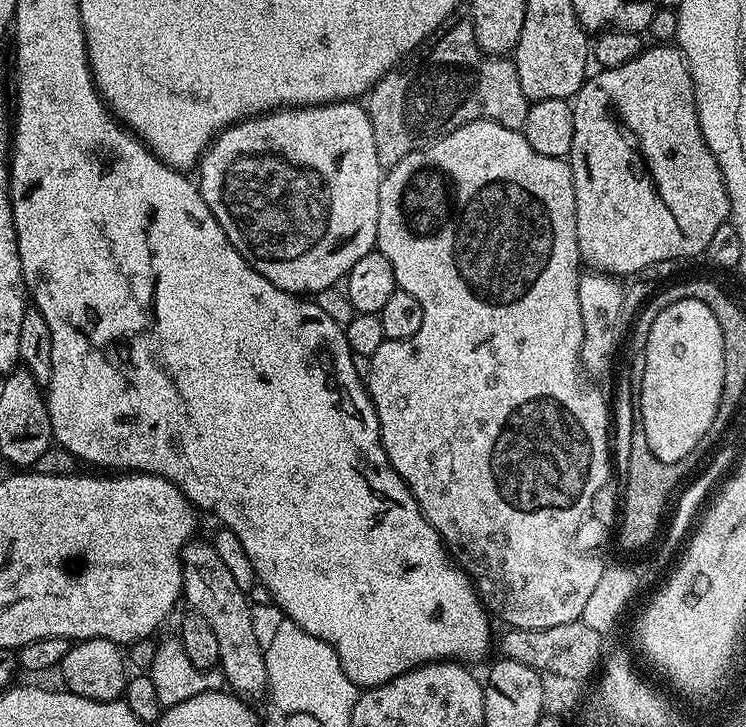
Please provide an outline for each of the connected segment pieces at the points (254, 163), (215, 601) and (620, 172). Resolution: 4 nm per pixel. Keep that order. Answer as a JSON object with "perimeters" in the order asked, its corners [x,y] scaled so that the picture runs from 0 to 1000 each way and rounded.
{"perimeters":[[[[449,138],[445,143],[416,143],[412,146],[382,146],[369,154],[357,154],[320,165],[318,171],[307,171],[299,182],[286,190],[265,227],[265,257],[276,283],[292,300],[292,311],[308,327],[308,333],[330,355],[332,365],[351,382],[367,388],[385,402],[398,404],[422,404],[449,396],[465,381],[466,373],[480,360],[480,355],[491,355],[504,341],[504,318],[507,316],[507,261],[512,228],[507,223],[507,205],[501,201],[501,173],[496,173],[493,150],[487,142],[471,138]]],[[[263,740],[253,747],[244,766],[247,772],[245,824],[252,825],[251,835],[256,840],[271,845],[276,856],[282,856],[282,867],[287,867],[287,878],[292,878],[292,915],[300,926],[304,945],[312,953],[327,960],[354,957],[359,949],[359,928],[354,909],[351,875],[343,871],[343,858],[338,854],[339,832],[334,827],[334,816],[314,801],[308,784],[303,784],[298,768],[292,768],[292,757],[277,741]]],[[[879,61],[865,65],[845,85],[822,94],[804,94],[795,98],[784,109],[783,117],[772,127],[765,139],[769,157],[769,195],[764,210],[767,243],[769,245],[769,283],[772,285],[772,320],[775,322],[775,344],[779,359],[784,365],[814,371],[827,382],[838,382],[846,374],[858,377],[863,367],[873,362],[894,358],[916,359],[916,352],[942,354],[952,338],[952,327],[962,318],[962,311],[977,307],[979,278],[973,267],[973,250],[968,245],[968,234],[952,212],[952,201],[946,201],[946,190],[941,190],[941,173],[936,173],[936,151],[930,135],[930,113],[917,84],[912,67],[901,61]]]]}

